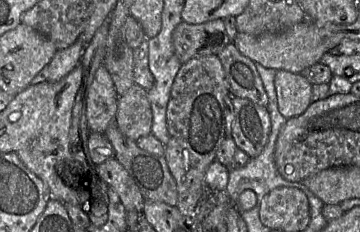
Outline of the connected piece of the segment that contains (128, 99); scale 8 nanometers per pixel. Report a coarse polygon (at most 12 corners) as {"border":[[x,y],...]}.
{"border":[[133,84],[118,97],[115,123],[134,141],[152,132],[147,92]]}

